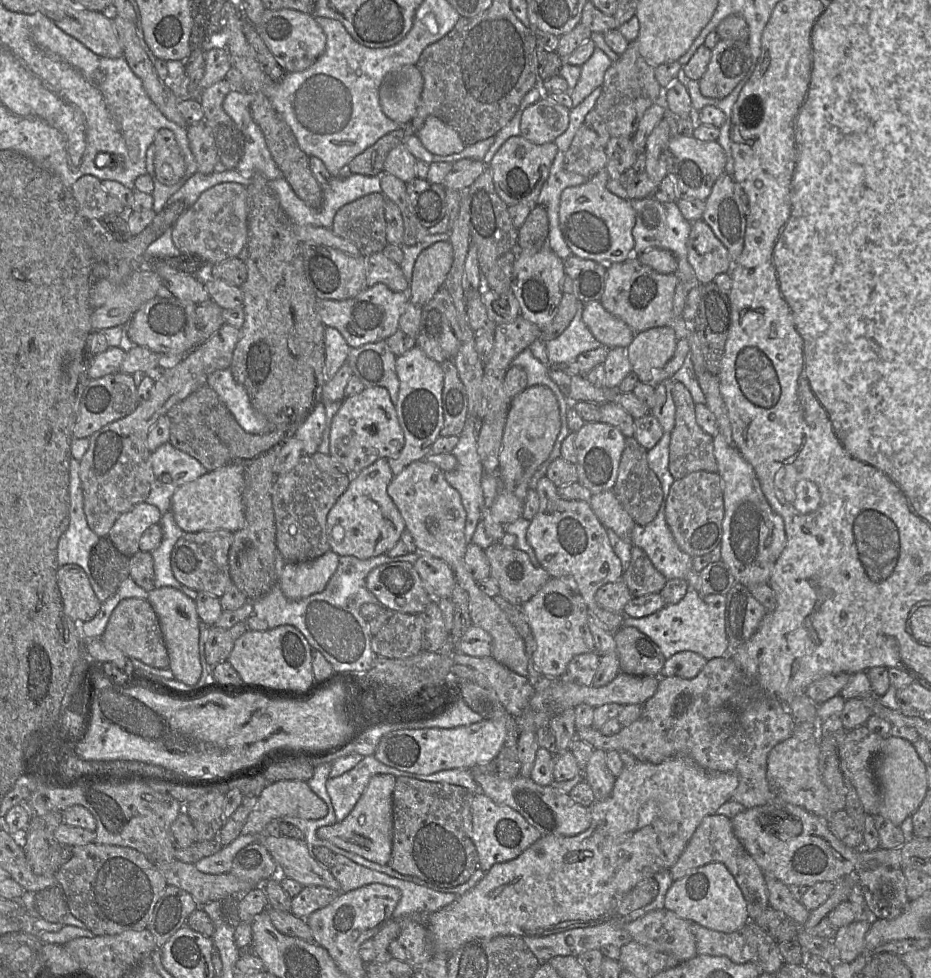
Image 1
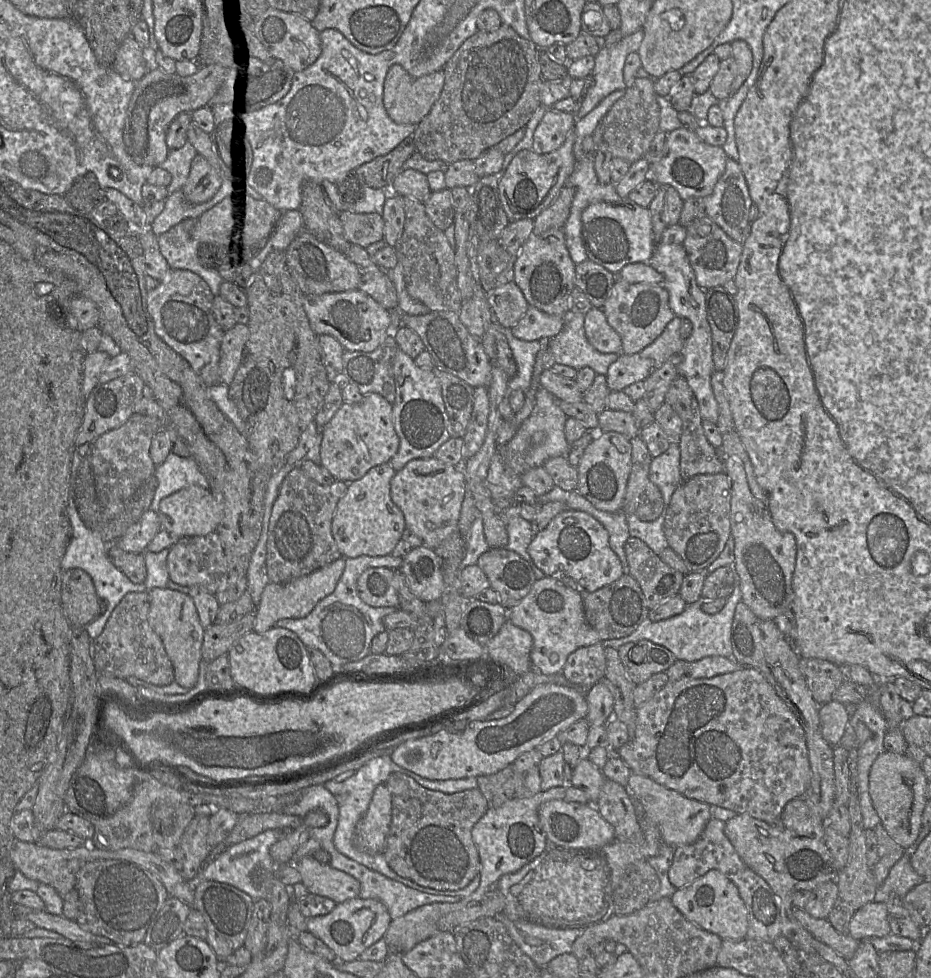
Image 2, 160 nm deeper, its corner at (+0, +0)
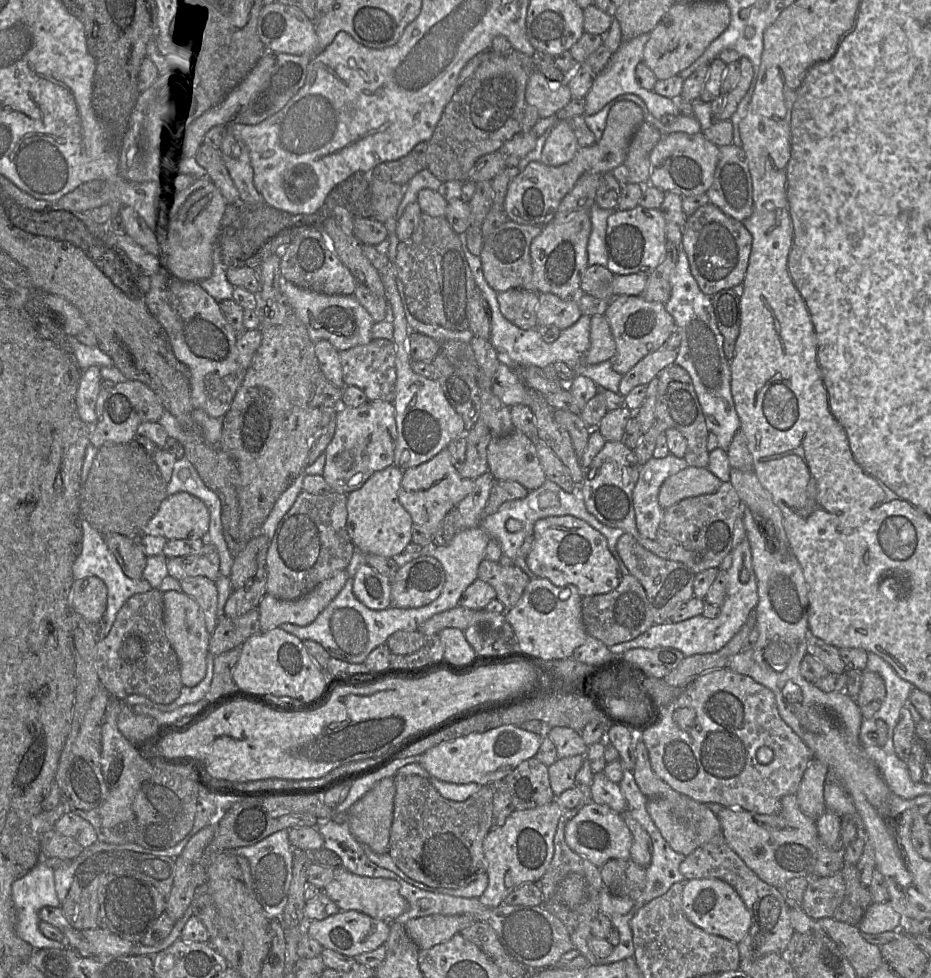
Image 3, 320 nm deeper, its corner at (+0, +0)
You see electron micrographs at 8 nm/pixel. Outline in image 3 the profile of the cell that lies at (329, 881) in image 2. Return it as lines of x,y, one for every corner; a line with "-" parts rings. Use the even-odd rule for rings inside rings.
343,867
333,868
333,879
322,892
337,904
340,911
356,910
391,923
407,910
408,903
401,895
400,885
395,880
359,876

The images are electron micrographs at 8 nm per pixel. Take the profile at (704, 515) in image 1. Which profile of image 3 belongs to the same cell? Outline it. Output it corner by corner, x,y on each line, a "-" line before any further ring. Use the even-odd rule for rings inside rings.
722,482
715,493
686,498
665,509
664,517
657,530
656,541
668,554
669,560
685,564
695,574
710,568
717,568
733,550
735,523
738,517
742,517
744,506
731,482

